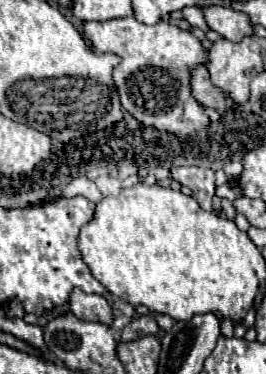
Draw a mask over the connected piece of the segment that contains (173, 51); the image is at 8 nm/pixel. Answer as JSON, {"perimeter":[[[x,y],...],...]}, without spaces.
{"perimeter":[[[117,18],[117,20],[105,20],[105,22],[83,22],[83,34],[93,44],[93,50],[99,54],[117,54],[121,62],[113,68],[113,82],[117,88],[117,94],[121,98],[121,106],[133,114],[139,122],[145,126],[153,126],[159,130],[173,132],[177,136],[195,136],[201,128],[209,126],[209,118],[203,112],[201,104],[191,98],[189,78],[191,66],[205,62],[205,50],[201,42],[187,30],[179,30],[177,26],[159,20],[157,24],[143,24],[137,18]]]}

